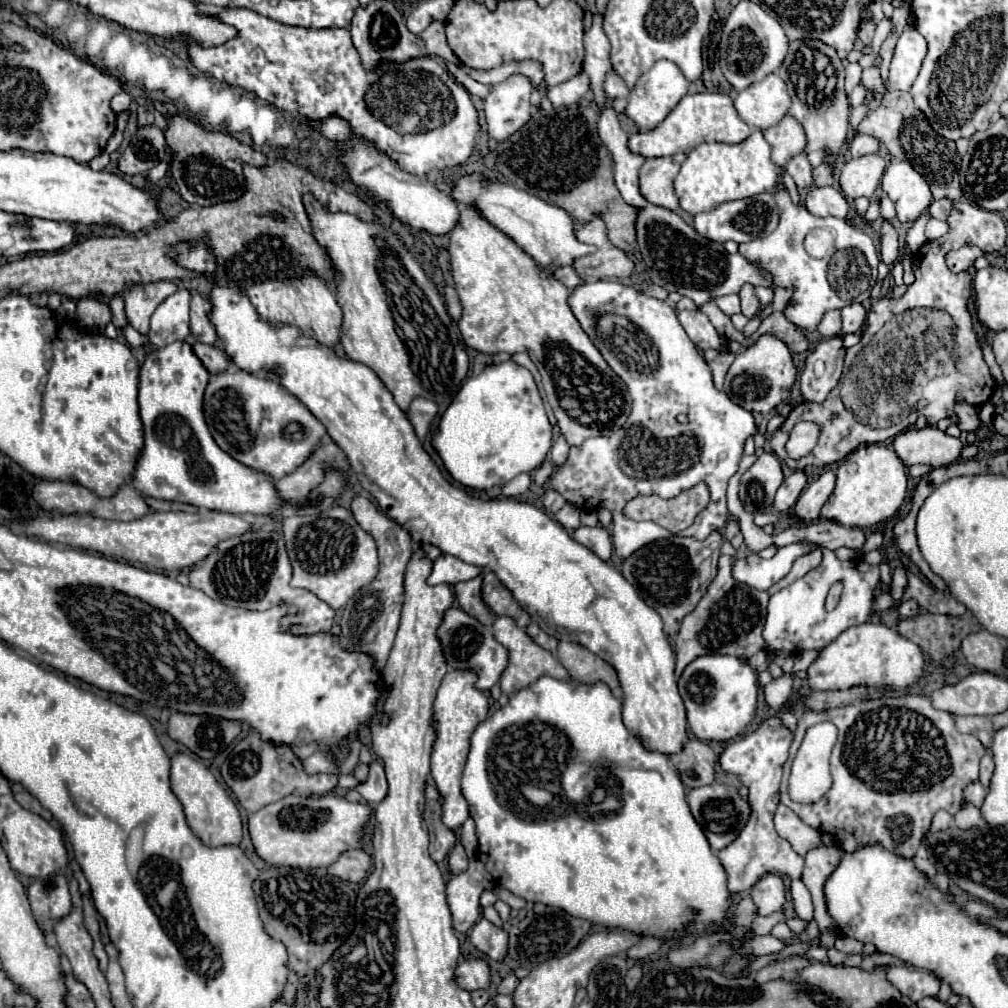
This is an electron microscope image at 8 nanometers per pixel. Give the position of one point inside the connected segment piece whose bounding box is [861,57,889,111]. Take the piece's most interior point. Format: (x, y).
(872, 81)

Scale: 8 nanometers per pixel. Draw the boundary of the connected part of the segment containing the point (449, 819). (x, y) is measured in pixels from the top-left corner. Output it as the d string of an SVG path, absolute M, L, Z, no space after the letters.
M451 671L443 677L435 701L433 701L433 729L435 729L435 743L431 751L431 777L443 797L443 813L441 821L451 831L459 831L459 827L469 817L469 805L461 795L461 775L469 753L469 737L475 727L487 717L489 703L487 697L475 687L475 673L471 671Z

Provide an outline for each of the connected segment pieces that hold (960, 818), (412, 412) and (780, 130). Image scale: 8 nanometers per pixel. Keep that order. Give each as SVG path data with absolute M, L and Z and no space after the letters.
M965 803L957 813L955 813L955 823L959 829L973 829L973 827L985 827L985 821L981 817L981 811L975 805Z
M415 397L409 405L409 411L407 411L407 417L411 421L411 425L415 427L415 433L419 439L425 439L425 433L433 421L437 413L437 405L435 401L429 401L425 397Z
M785 115L777 125L765 129L763 137L773 147L771 161L779 167L785 167L791 157L805 149L805 131L801 129L801 123L791 115Z

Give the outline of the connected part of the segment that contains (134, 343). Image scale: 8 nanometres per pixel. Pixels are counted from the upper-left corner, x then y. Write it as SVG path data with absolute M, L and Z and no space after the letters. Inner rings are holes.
M127 325L127 327L123 329L123 333L125 333L125 339L127 339L127 343L129 343L131 347L143 347L143 345L147 345L147 343L149 343L147 335L143 335L143 333L135 331L131 325Z

